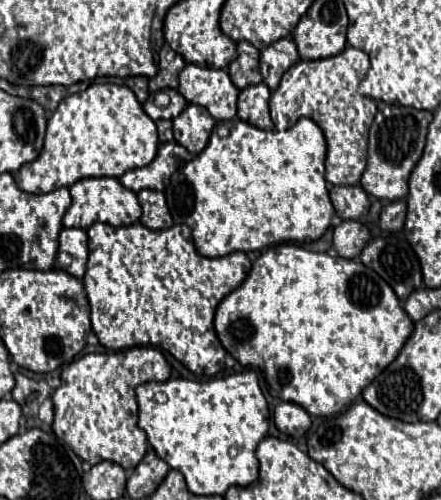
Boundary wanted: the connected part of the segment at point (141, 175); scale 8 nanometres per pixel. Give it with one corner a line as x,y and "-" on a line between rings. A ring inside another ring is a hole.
176,141
162,143
150,165
124,173
120,177
120,183
134,193
138,193
142,189
162,191
168,185
172,173
178,171
182,165
186,165
190,159
192,159
192,155

